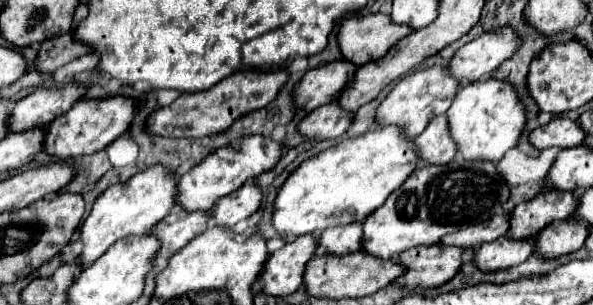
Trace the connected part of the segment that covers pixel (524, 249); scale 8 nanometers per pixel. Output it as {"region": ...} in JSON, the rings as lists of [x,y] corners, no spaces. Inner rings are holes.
{"region":[[[499,237],[491,243],[483,243],[479,249],[475,249],[475,263],[483,271],[497,271],[505,267],[513,267],[523,263],[535,247],[531,247],[531,239],[515,241],[507,237]]]}

